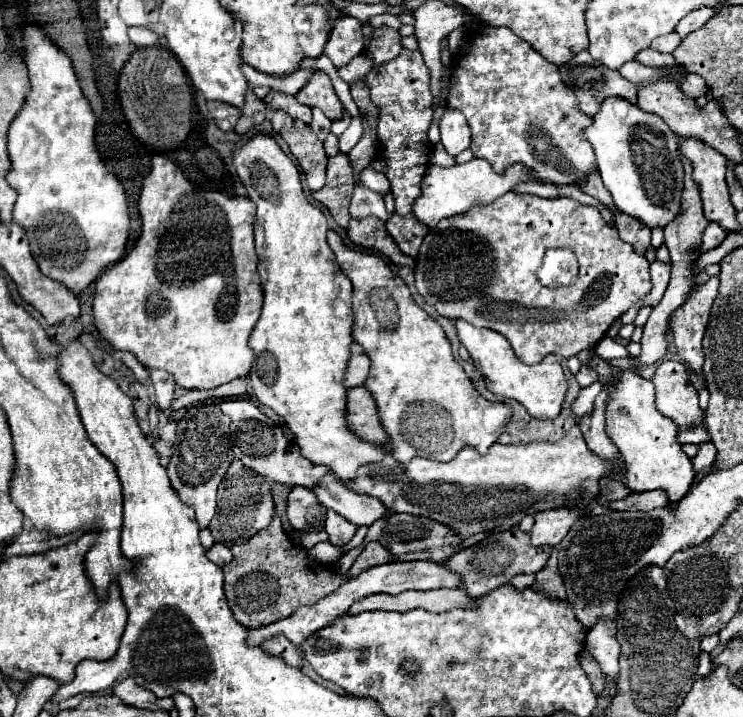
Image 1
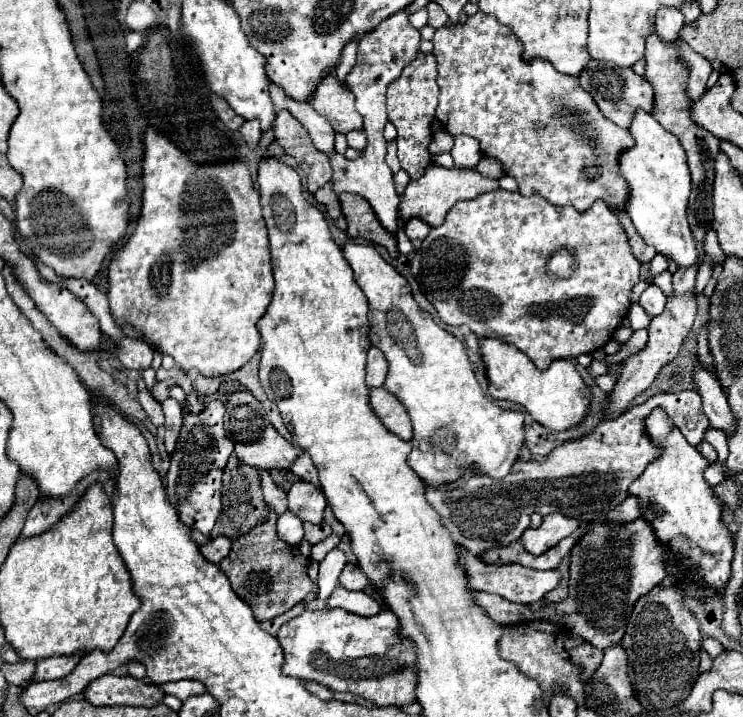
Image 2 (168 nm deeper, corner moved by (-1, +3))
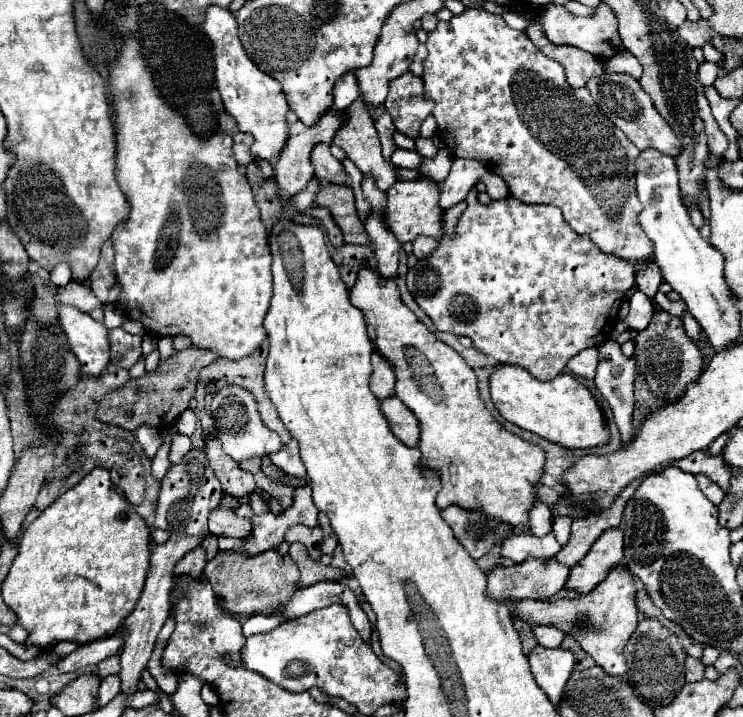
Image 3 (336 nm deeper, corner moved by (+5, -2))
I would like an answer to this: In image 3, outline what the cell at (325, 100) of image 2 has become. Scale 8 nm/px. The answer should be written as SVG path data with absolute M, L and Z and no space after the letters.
M357 99L351 107L347 107L345 125L337 131L333 143L339 145L347 153L347 157L363 173L373 173L373 181L381 191L387 191L397 181L397 167L391 161L387 161L387 167L385 167L385 159L381 155L381 143L379 143L379 137L377 137L377 129L371 123L371 115L369 115L369 111L367 111L367 107L365 107L365 103L361 99Z

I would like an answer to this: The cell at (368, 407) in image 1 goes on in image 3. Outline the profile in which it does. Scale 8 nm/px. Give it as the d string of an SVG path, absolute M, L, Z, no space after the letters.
M387 397L381 401L381 411L385 413L391 431L407 447L417 447L419 443L419 421L397 397Z

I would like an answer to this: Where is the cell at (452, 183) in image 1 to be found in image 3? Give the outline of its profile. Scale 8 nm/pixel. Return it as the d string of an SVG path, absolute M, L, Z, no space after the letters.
M429 179L417 181L397 181L387 193L387 203L383 209L383 221L389 225L391 233L399 243L411 243L417 235L439 237L441 233L441 207L439 207L439 187Z

